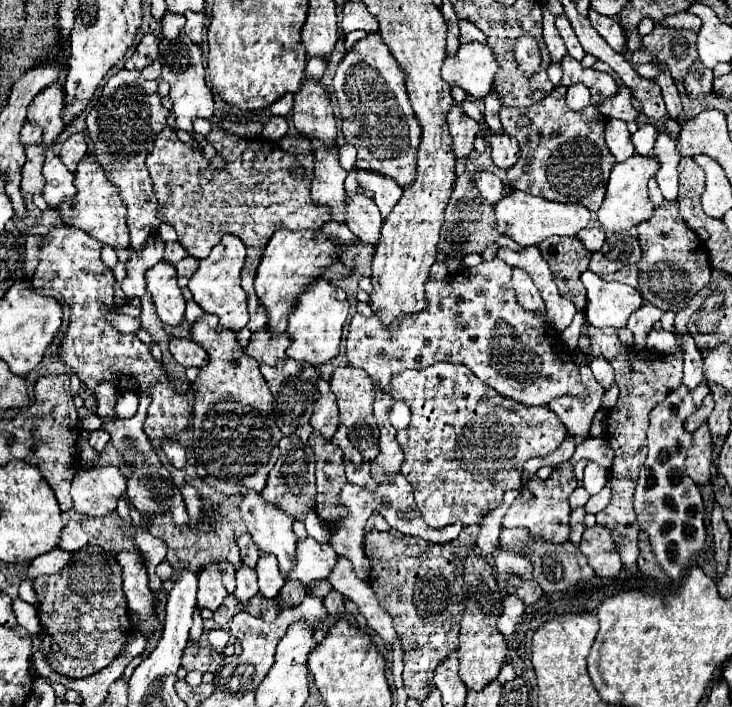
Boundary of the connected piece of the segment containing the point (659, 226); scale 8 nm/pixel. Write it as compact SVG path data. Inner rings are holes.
M678 200L664 202L654 210L650 220L638 224L638 242L642 248L642 258L638 262L638 290L646 302L662 310L678 312L710 282L710 260L706 246L696 232L684 224L678 212Z

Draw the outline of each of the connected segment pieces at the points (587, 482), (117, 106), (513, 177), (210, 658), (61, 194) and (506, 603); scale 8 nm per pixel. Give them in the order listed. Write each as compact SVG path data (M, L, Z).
M590 462L590 464L586 466L582 484L584 484L584 488L586 488L588 494L598 494L598 492L604 488L606 480L608 480L608 470L606 470L606 468L602 468L602 466L594 464L594 462Z
M120 70L108 78L104 88L98 92L98 102L86 118L88 134L94 140L92 152L96 160L102 162L110 182L120 190L120 198L128 208L128 230L130 230L130 248L140 252L144 242L156 234L160 220L156 216L158 202L152 190L152 180L144 164L152 142L164 130L168 110L160 104L158 80L144 80L140 70Z
M558 86L550 96L532 106L502 106L500 120L504 130L516 136L520 144L518 162L506 170L508 184L514 190L556 202L582 204L592 212L602 206L606 182L616 160L604 142L606 116L602 116L596 106L586 106L578 112L570 110L566 106L566 88Z
M188 640L188 646L182 654L182 666L186 670L198 670L198 672L218 672L222 666L222 654L206 644Z
M58 156L48 160L44 164L42 172L46 178L46 186L42 190L42 196L50 208L58 208L68 196L76 194L74 174L60 162Z
M504 596L502 598L502 612L498 616L498 630L510 638L514 634L514 626L520 620L520 616L524 614L524 602L520 602L520 598L516 596Z

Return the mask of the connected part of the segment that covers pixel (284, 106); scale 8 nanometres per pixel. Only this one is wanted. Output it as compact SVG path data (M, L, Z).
M284 94L274 106L272 106L272 114L280 114L286 116L294 106L294 94Z

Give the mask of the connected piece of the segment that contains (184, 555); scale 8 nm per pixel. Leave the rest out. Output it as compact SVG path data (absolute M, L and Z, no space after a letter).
M204 500L204 514L200 514L196 526L178 526L172 514L158 514L150 518L150 534L162 538L168 544L166 560L174 566L174 570L196 570L200 572L204 566L212 562L232 562L236 568L242 566L240 550L236 546L236 536L232 524L214 510L210 500Z

